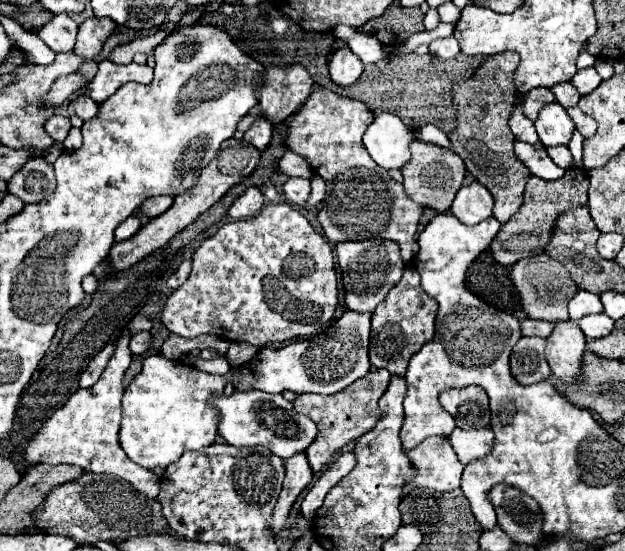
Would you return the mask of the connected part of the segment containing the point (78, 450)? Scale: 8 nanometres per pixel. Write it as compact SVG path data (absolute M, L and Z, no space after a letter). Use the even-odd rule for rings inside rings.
M128 328L122 332L122 336L116 340L116 350L110 356L100 380L88 388L88 390L76 390L64 406L60 406L48 420L42 422L40 430L20 442L20 456L28 466L38 464L74 464L84 468L86 472L96 474L116 474L130 482L138 492L144 492L148 498L158 496L158 484L160 476L156 476L148 468L140 468L136 462L128 460L124 456L120 442L118 442L118 430L122 420L122 392L124 392L124 374L132 362L132 354L128 350L130 332Z

